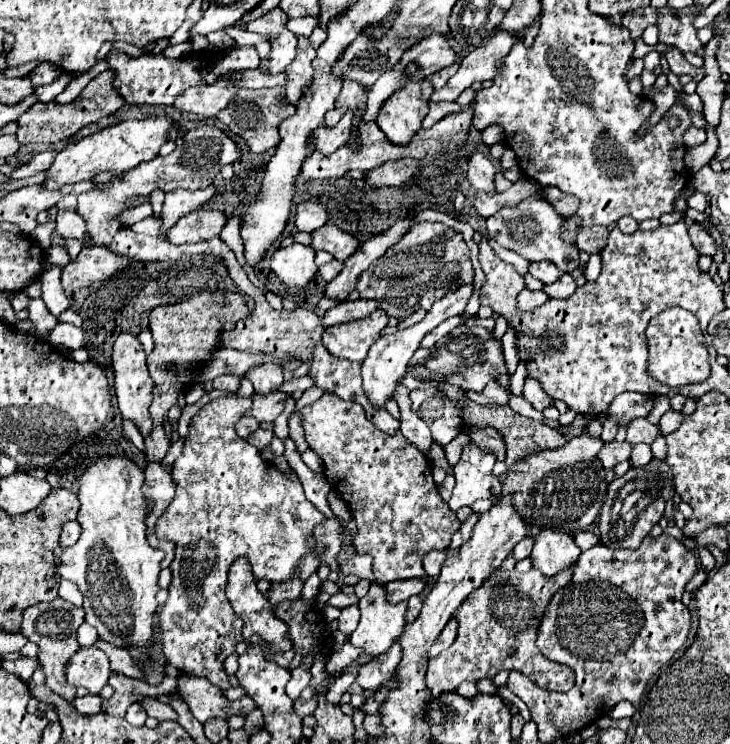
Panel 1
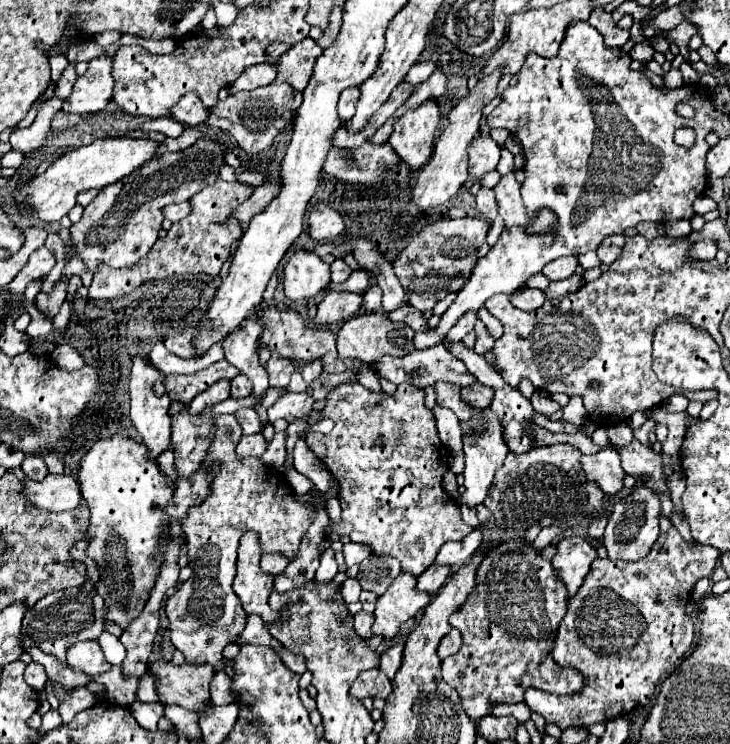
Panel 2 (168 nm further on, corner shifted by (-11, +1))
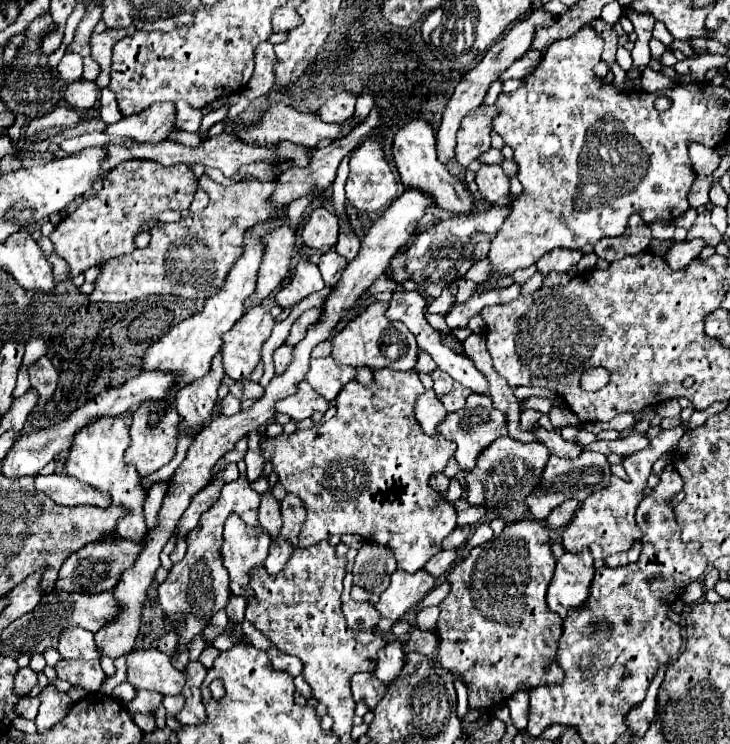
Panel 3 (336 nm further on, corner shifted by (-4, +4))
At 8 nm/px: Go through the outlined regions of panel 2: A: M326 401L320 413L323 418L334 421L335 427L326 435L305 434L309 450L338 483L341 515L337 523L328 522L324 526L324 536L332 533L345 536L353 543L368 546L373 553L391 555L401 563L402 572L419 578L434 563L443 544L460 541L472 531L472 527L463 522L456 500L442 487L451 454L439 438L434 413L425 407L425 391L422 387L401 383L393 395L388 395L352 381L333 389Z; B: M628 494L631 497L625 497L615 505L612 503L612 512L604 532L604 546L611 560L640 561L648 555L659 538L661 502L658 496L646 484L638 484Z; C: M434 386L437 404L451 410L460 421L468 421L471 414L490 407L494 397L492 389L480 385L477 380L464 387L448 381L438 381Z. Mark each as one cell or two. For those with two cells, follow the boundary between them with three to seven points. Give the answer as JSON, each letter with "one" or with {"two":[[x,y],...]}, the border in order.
{"A":"one","B":"one","C":{"two":[[461,387],[459,389],[460,399],[469,407],[476,407],[479,410]]}}

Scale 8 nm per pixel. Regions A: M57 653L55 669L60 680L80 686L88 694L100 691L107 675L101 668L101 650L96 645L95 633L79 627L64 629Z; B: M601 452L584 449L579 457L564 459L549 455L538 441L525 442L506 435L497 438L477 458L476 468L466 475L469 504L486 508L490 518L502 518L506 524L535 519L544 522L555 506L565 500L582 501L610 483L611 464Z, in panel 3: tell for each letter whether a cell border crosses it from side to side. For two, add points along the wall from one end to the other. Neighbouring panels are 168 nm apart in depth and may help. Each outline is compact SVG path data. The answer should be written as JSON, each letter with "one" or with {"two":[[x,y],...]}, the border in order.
{"A":{"two":[[58,658],[79,659],[100,660]]},"B":{"two":[[549,455],[540,475],[539,485],[524,499],[524,504],[532,517]]}}

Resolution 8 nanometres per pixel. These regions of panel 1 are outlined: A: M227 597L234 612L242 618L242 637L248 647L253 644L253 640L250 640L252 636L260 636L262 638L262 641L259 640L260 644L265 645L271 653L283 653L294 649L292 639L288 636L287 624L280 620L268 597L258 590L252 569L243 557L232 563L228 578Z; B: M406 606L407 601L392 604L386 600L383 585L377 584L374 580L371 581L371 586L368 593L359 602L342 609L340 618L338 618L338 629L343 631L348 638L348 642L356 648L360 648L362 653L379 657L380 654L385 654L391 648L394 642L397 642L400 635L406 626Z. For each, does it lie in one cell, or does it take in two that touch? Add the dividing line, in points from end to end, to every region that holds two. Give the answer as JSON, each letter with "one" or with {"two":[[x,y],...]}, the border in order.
{"A":"one","B":{"two":[[357,604],[360,615],[356,622],[356,627],[348,636]]}}

